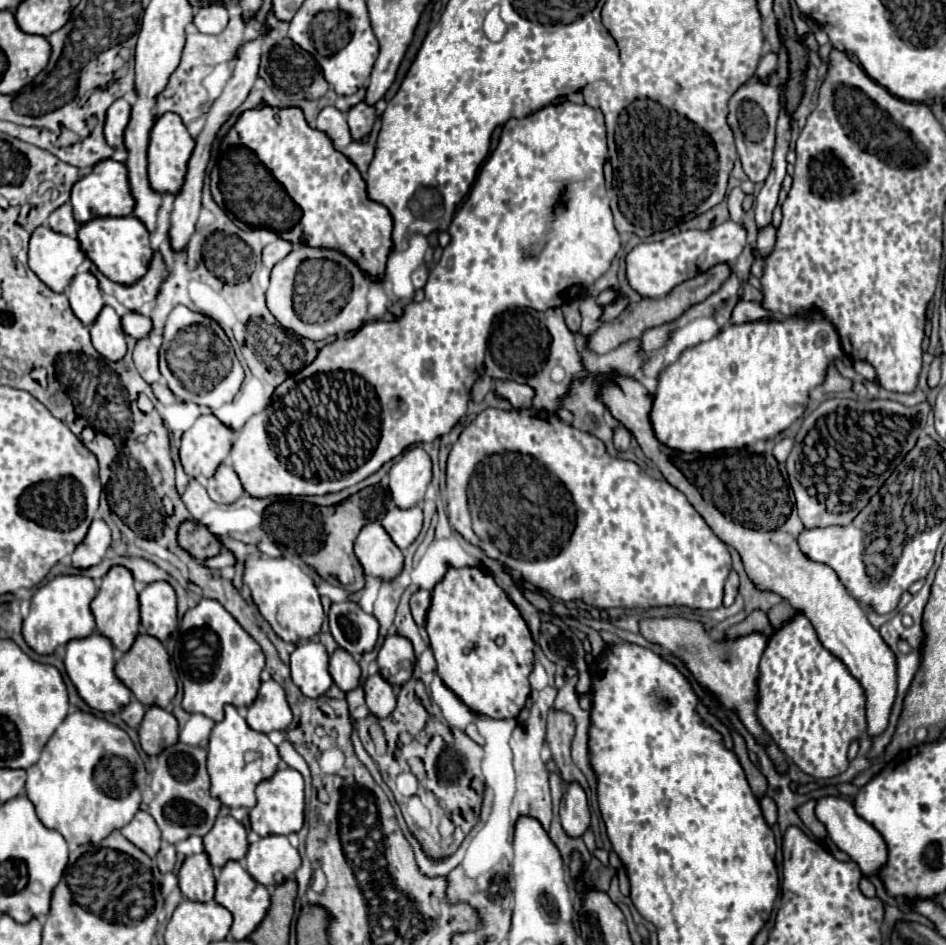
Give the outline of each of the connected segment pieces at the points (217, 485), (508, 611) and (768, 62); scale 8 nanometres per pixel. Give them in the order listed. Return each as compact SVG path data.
M221 463L215 475L209 479L207 493L215 503L233 503L245 493L245 489L237 473L233 471L233 467L227 463Z
M449 567L445 577L435 585L431 607L427 611L429 643L437 661L437 675L443 683L475 713L493 719L517 717L529 697L529 673L533 669L533 639L519 609L509 599L505 589L495 583L495 577L485 567Z
M773 51L765 53L761 63L759 63L759 67L757 67L757 77L767 81L767 75L777 67L777 59L779 59L779 53L773 53Z

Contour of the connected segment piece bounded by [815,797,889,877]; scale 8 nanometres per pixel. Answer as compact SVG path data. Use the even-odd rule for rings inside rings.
M821 797L815 807L815 817L827 827L827 833L829 833L831 841L837 845L837 849L845 851L859 865L859 869L865 877L879 875L879 871L887 865L889 853L887 853L887 845L885 845L881 833L873 825L869 825L865 819L861 819L849 801L839 799L839 797Z

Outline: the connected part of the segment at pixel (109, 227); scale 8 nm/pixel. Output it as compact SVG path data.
M95 217L79 227L77 239L81 243L81 251L97 265L97 269L111 281L131 285L143 271L147 271L147 265L151 261L151 247L149 247L149 231L145 225L133 217Z

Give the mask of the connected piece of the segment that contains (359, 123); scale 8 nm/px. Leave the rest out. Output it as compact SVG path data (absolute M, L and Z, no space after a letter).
M365 101L355 105L347 113L347 121L351 127L351 135L355 141L359 141L363 135L367 135L375 123L375 107L367 107Z

